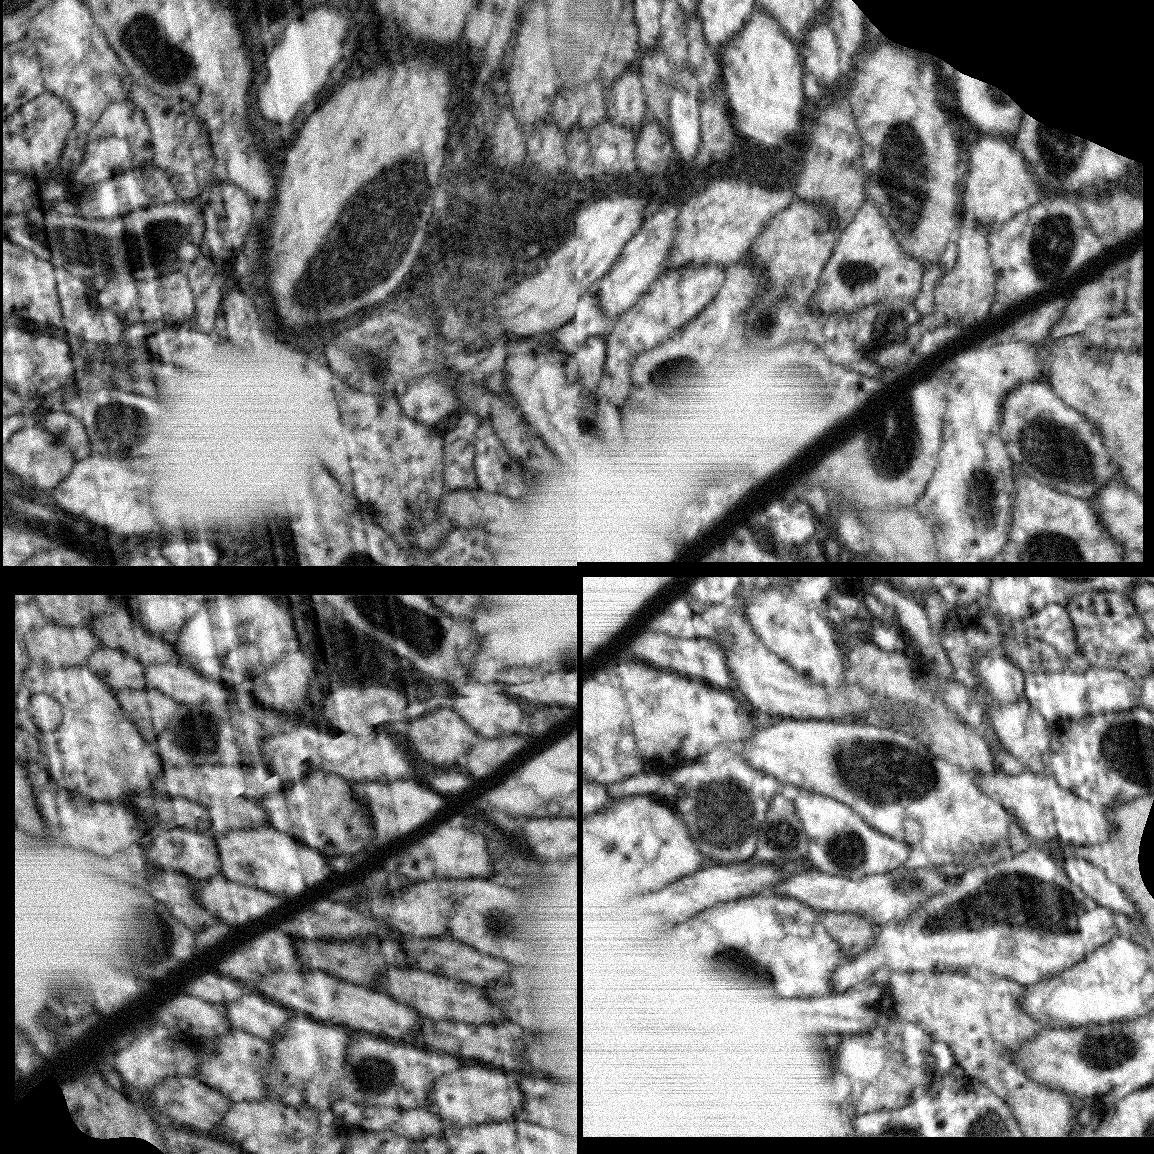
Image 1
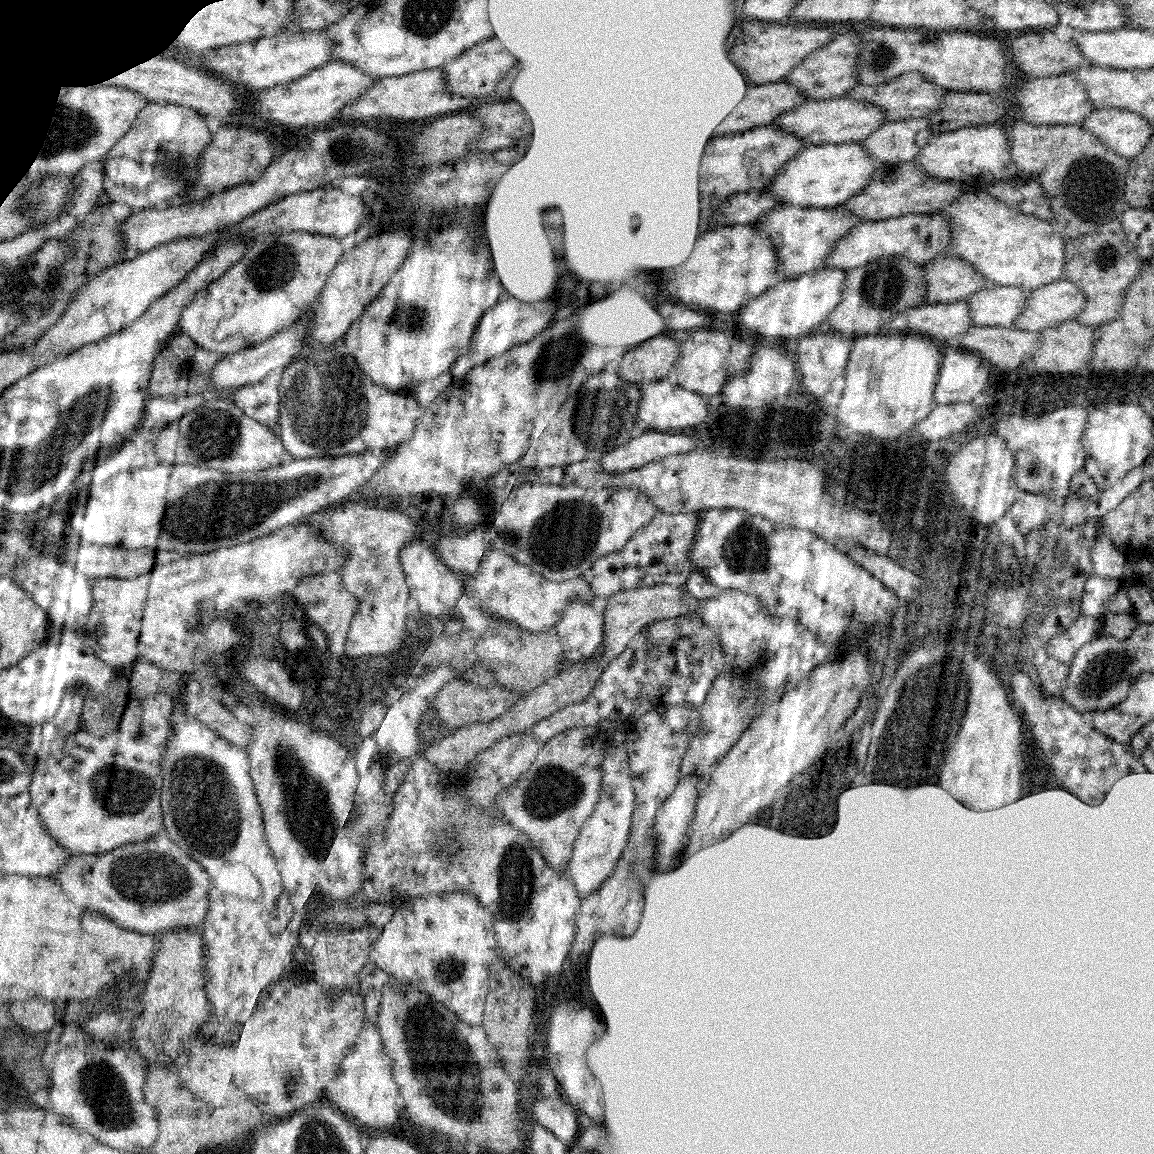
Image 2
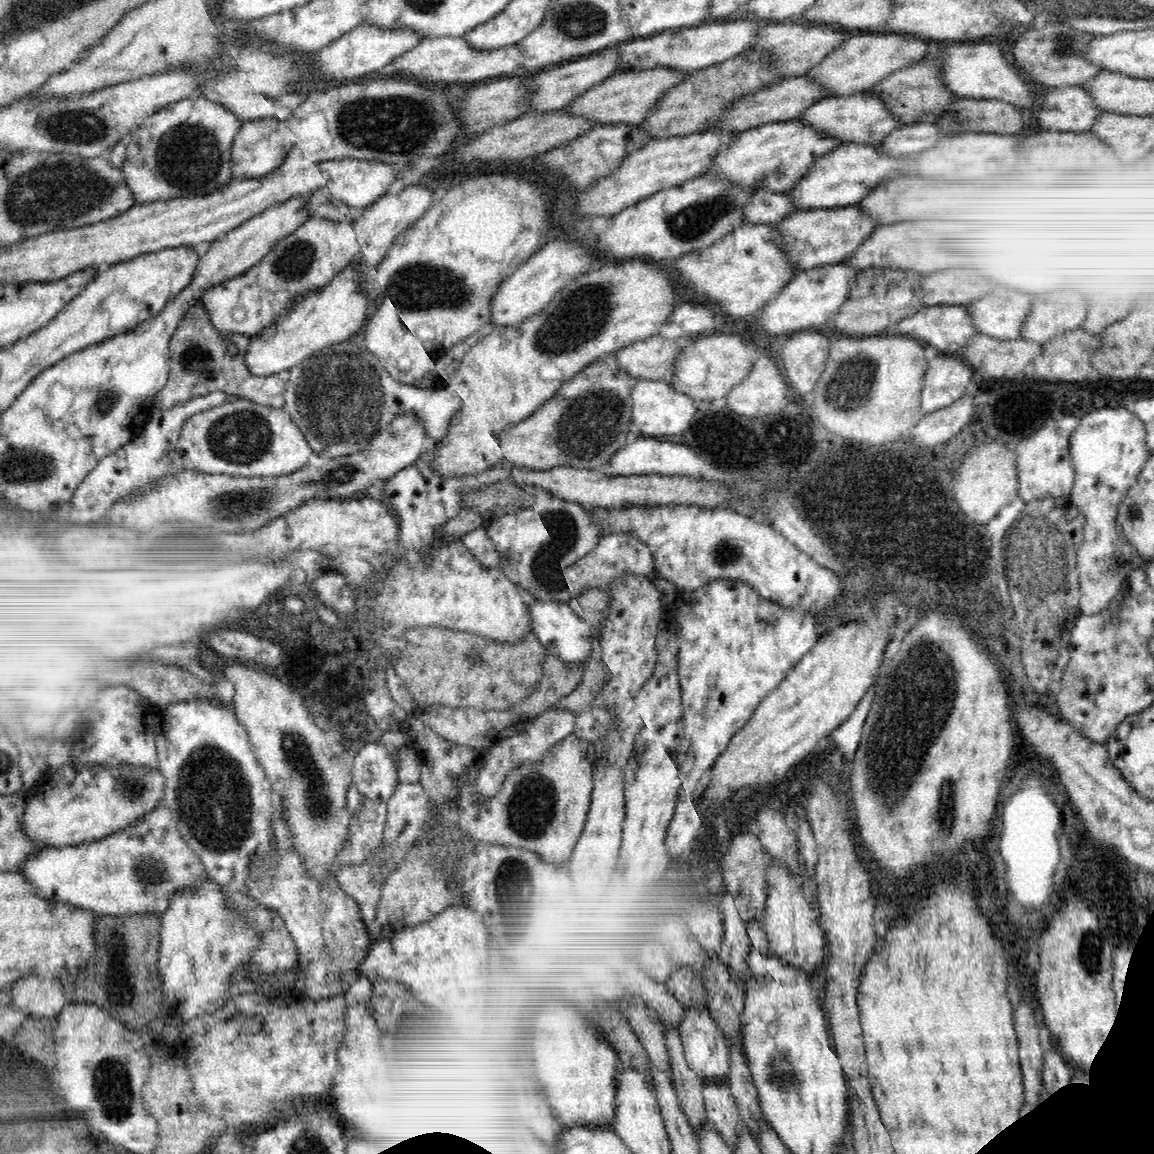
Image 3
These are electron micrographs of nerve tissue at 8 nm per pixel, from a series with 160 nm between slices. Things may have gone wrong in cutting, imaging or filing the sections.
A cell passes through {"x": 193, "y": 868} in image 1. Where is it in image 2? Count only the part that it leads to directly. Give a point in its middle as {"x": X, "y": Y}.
{"x": 898, "y": 142}

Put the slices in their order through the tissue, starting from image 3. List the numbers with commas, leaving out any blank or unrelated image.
3, 2, 1

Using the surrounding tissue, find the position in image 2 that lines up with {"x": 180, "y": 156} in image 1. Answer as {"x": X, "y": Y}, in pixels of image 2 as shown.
{"x": 1116, "y": 772}

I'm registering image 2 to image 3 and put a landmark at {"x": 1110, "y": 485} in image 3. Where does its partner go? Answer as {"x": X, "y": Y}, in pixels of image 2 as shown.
{"x": 1124, "y": 479}

